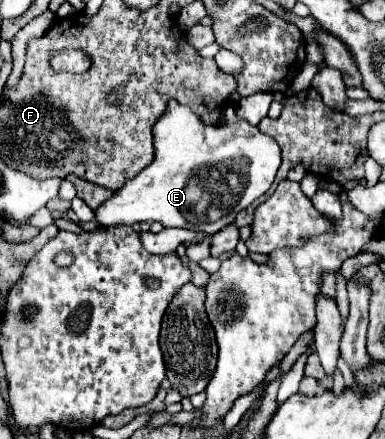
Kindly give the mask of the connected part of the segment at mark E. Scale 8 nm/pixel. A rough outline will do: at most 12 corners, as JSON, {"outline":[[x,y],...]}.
{"outline":[[171,101],[155,161],[95,209],[109,227],[231,225],[281,153]]}

